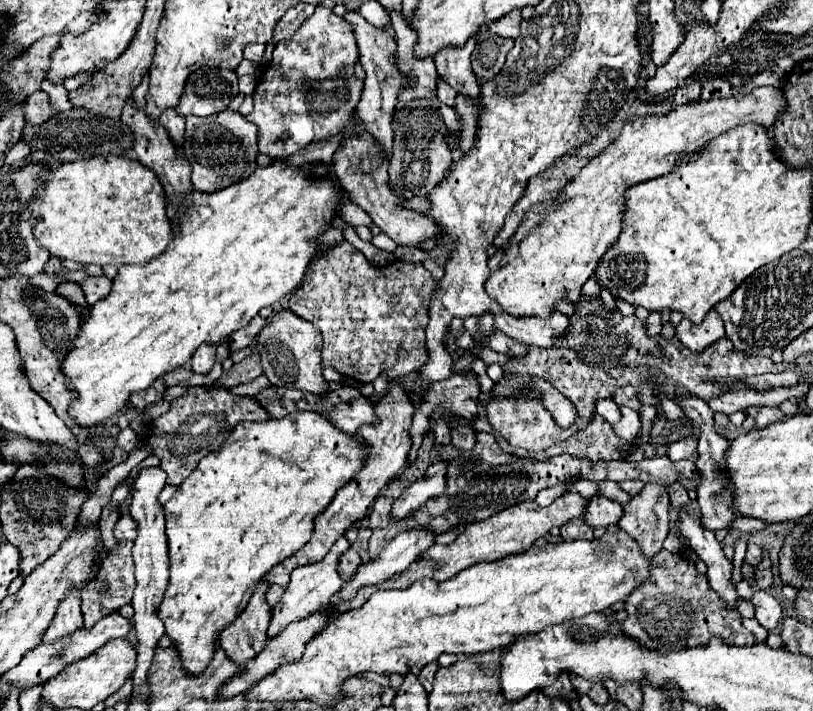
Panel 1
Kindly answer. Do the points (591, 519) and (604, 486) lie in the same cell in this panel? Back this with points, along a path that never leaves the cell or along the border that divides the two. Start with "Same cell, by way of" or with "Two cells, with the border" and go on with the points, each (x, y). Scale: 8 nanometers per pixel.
Two cells, with the border (598, 494), (601, 497), (604, 497), (605, 499), (610, 499), (611, 501), (618, 501), (623, 506)

